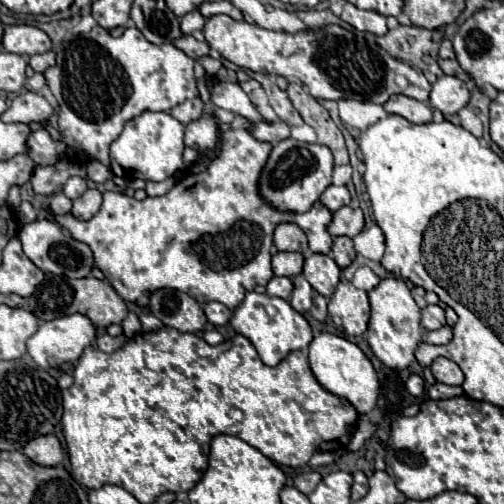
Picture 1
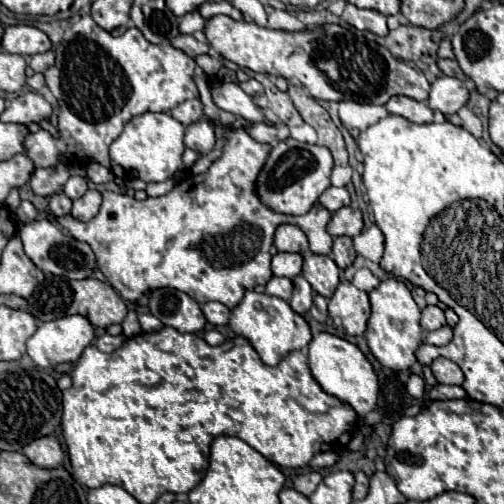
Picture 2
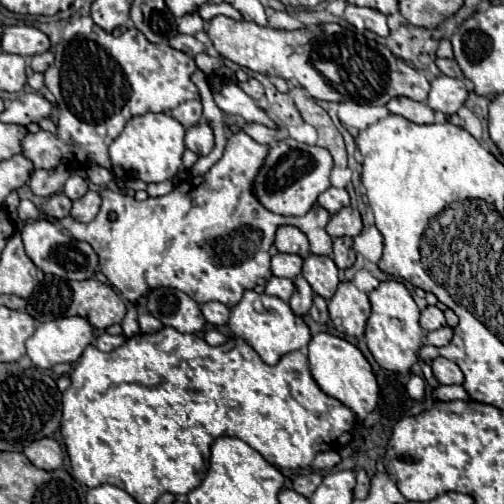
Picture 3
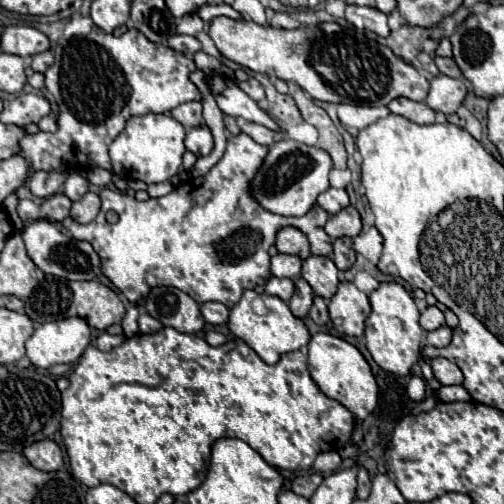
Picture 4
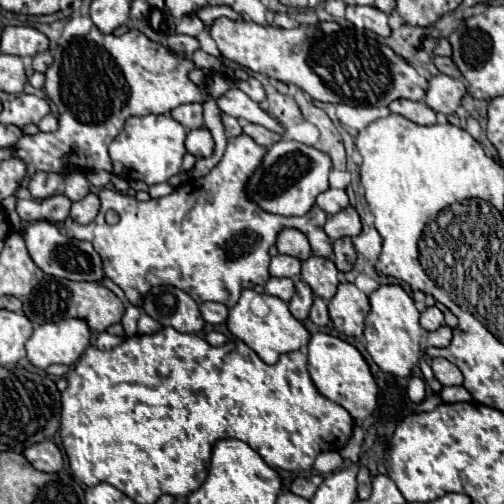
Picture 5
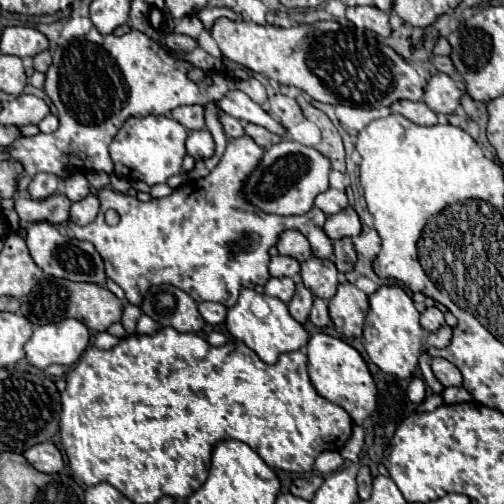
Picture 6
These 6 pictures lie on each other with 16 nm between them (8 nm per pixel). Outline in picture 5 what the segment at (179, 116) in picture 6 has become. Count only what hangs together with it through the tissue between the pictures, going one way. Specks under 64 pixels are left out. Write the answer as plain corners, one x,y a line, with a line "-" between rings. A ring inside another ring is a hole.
198,102
182,104
182,106
174,108
174,110
170,112
170,116
172,116
174,120
178,120
186,130
204,126
204,120
202,120
202,104
198,104

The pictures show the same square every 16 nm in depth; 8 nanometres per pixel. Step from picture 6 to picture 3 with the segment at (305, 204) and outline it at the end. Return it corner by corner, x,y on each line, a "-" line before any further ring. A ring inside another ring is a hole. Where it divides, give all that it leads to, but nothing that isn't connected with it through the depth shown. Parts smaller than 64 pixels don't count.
292,138
278,142
278,146
270,148
270,154
260,168
254,180
256,198
272,212
286,214
286,216
302,216
308,212
318,196
330,186
330,172
332,172
332,156
326,148
300,144

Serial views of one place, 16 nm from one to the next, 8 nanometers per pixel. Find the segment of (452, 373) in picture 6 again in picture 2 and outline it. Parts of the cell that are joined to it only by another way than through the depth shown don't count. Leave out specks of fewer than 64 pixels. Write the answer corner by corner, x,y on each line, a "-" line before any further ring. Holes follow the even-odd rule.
436,358
432,364
432,374
440,384
450,384
450,386
460,386
464,382
462,370
448,358

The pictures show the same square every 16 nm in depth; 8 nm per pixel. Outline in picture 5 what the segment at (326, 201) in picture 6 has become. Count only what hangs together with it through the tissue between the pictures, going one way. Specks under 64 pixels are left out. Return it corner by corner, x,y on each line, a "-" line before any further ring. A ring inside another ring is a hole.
328,188
326,192
322,192
318,198
316,198
316,206
320,206
326,214
336,214
340,212
342,208
346,208
350,202
348,202
348,194
346,190
336,190
336,188

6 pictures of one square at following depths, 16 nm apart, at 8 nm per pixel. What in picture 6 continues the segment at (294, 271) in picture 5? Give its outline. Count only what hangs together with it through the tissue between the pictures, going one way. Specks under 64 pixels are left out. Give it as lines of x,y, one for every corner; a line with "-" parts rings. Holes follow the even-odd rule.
274,256
270,260
270,276
288,276
288,278
296,278
300,274
300,262
292,260
290,256

